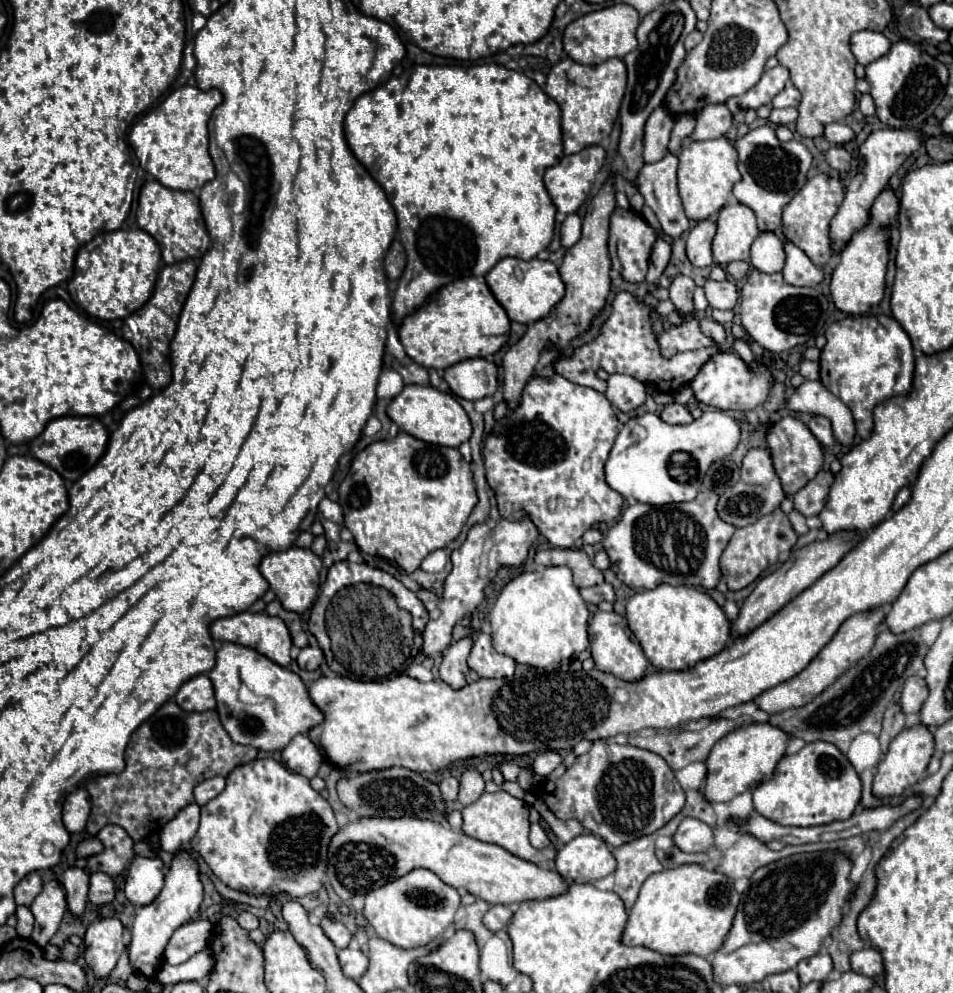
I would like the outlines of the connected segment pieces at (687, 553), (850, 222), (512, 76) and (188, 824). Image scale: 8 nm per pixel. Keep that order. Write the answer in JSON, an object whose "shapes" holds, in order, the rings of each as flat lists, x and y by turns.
{"shapes":[[[701,491,687,503,661,507,631,503,603,539,603,549,619,569,619,581,631,589,655,589,661,583,715,589,721,577,719,557,735,529,717,517,715,505,717,493,713,491]],[[881,129,881,131,873,131,867,137,867,141,859,149,861,173,857,173,851,179,851,183,847,185,845,201,831,221,829,237,831,237,833,253,841,253,843,247,847,245,847,241,853,237,853,233,865,229,865,225,871,217,871,205,875,203,879,193,887,187,893,173,911,157,911,153,915,153,921,147,921,143,923,143,923,135,915,129]],[[481,63,481,65,417,65,409,75,391,77,377,89,363,93,351,107,345,117,345,137,353,151,353,155,369,169,375,181,385,189,391,205,397,213,399,223,399,237,407,251,409,271,399,279,399,287,393,293,393,319,399,327,403,317,413,313,437,287,453,281,455,277,463,275,485,275,499,259,503,257,519,257,519,259,533,259,539,251,547,249,553,239,553,225,555,225,555,205,543,185,543,173,547,167,557,165,563,157,563,141,561,141,561,109,559,105,525,73,511,71,497,63]],[[195,803,187,805,173,821,161,829,161,849,175,855,189,845,199,827,199,807]]]}

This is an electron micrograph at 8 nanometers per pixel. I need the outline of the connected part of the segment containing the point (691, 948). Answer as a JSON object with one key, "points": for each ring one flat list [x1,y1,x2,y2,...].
{"points":[[703,865,665,869,649,875,641,885,639,897,623,929,621,943,647,947,671,957,687,953,709,957,723,945,737,905,739,893,733,889,733,881,729,881,725,875,709,871]]}

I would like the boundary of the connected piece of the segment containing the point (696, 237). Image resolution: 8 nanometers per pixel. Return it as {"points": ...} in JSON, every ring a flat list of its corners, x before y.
{"points":[[699,221,689,237,687,237,687,257,693,267,711,267,713,255,711,255,711,241,715,237,717,225,713,221]]}

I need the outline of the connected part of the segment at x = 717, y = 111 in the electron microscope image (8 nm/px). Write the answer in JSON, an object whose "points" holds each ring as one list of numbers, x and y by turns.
{"points":[[707,105,705,113,697,117,695,131,691,133,691,141,701,141,701,139,717,139,727,133,731,127,731,113,725,105]]}

